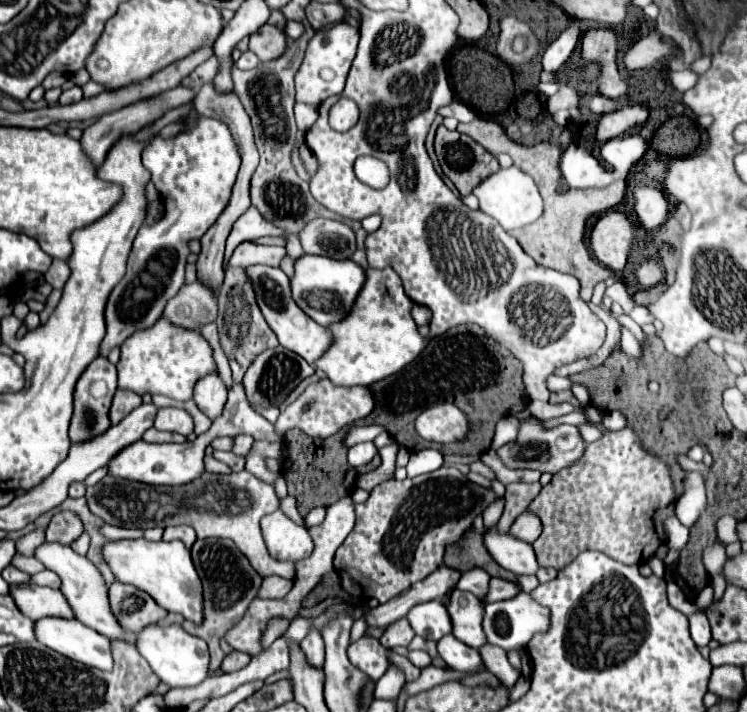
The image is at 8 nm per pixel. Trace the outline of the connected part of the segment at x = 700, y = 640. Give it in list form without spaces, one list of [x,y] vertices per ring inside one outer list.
[[[695,612],[689,618],[689,632],[691,632],[691,638],[693,642],[701,648],[701,646],[707,646],[709,640],[711,640],[711,628],[709,628],[709,620],[703,612]]]

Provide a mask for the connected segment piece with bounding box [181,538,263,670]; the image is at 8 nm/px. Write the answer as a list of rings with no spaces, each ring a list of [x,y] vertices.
[[[225,538],[197,540],[191,548],[191,556],[193,556],[193,564],[201,576],[201,582],[203,582],[205,624],[193,626],[191,622],[183,622],[181,626],[189,634],[195,634],[207,642],[210,654],[209,669],[216,670],[221,666],[221,660],[225,656],[225,652],[221,650],[221,640],[225,638],[227,630],[231,630],[231,626],[235,626],[243,618],[249,604],[257,598],[257,592],[261,588],[263,578],[259,578],[259,574],[255,574],[251,562],[235,546],[235,542],[225,540]]]

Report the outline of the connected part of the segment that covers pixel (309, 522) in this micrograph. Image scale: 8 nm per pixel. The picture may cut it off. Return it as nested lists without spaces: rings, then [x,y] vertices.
[[[323,506],[313,508],[313,510],[305,516],[305,526],[307,526],[307,528],[313,528],[313,526],[321,524],[321,522],[323,522],[323,518],[325,518],[325,508],[323,508]]]

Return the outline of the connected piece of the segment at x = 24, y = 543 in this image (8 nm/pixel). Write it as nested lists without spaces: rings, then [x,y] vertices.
[[[35,528],[33,532],[29,532],[17,540],[17,550],[25,556],[33,556],[41,542],[45,542],[45,528]]]

